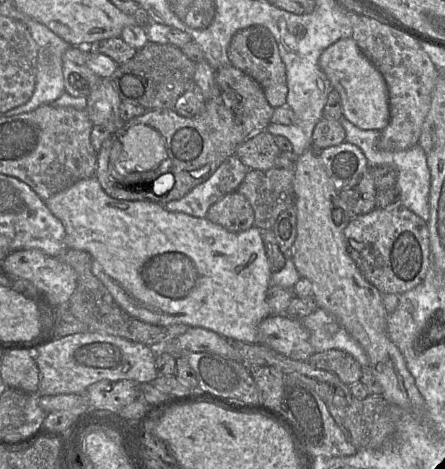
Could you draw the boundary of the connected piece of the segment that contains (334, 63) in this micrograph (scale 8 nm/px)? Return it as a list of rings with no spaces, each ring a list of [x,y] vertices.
[[[352,37],[328,46],[319,57],[319,67],[341,98],[343,116],[362,130],[382,131],[390,121],[388,88],[383,75]]]

